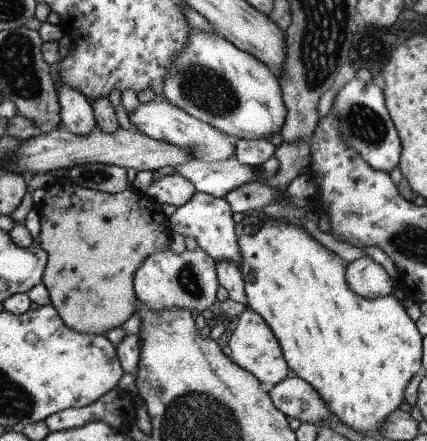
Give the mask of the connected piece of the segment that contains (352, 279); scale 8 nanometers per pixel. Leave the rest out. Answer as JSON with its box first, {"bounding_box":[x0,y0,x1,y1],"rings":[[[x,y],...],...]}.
{"bounding_box":[347,255,399,299],"rings":[[[364,255],[348,264],[347,281],[353,292],[357,292],[364,298],[373,299],[388,296],[388,294],[393,291],[393,283],[396,283],[399,280],[393,281],[388,275],[388,272],[384,269],[384,266],[374,261],[369,255]]]}

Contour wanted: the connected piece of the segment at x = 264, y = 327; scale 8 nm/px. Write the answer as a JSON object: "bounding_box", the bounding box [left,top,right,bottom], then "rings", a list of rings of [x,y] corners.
{"bounding_box":[229,306,290,386],"rings":[[[245,306],[245,310],[238,317],[237,327],[231,335],[229,347],[232,350],[232,360],[253,374],[263,386],[274,386],[288,378],[290,367],[285,359],[280,341],[268,326],[268,323],[250,307]]]}

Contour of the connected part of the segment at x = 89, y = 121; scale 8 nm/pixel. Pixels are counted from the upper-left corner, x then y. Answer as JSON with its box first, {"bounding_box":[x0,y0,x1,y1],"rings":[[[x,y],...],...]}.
{"bounding_box":[57,85,96,135],"rings":[[[62,85],[57,90],[61,121],[70,132],[77,135],[87,135],[96,127],[94,109],[86,95],[76,87]]]}

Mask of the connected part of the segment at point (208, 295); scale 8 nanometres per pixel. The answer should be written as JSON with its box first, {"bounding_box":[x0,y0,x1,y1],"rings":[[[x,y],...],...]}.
{"bounding_box":[134,247,221,311],"rings":[[[200,247],[194,250],[185,249],[181,254],[171,249],[154,251],[140,263],[134,273],[136,296],[138,300],[157,311],[170,307],[210,308],[217,301],[216,291],[221,286],[217,279],[215,263]]]}

